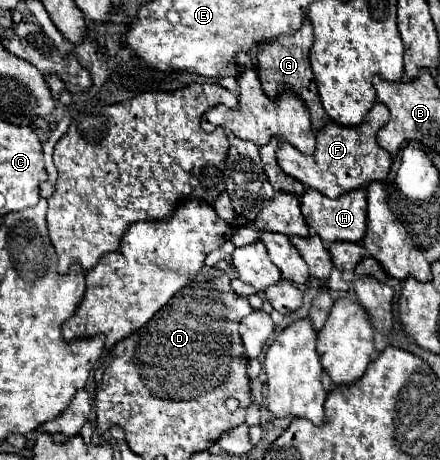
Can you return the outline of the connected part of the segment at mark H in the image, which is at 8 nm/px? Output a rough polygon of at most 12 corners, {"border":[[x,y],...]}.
{"border":[[363,188],[327,198],[301,196],[301,212],[323,242],[361,242]]}

